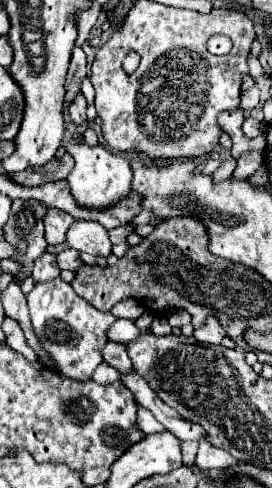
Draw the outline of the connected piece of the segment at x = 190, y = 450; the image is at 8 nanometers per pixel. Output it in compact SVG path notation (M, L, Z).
M182 442L182 452L184 452L184 464L194 466L196 452L198 452L198 444L196 442Z

